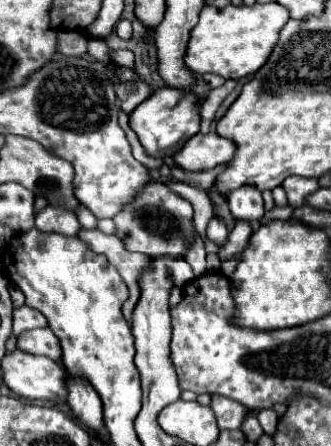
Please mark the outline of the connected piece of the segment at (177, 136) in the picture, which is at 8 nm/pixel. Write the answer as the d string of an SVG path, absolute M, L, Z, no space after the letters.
M171 88L155 90L151 98L141 102L129 114L131 130L137 134L145 152L155 158L177 154L177 150L181 150L181 146L185 146L185 142L199 132L199 120L201 116L197 114L197 96L185 94L181 90L171 90Z

